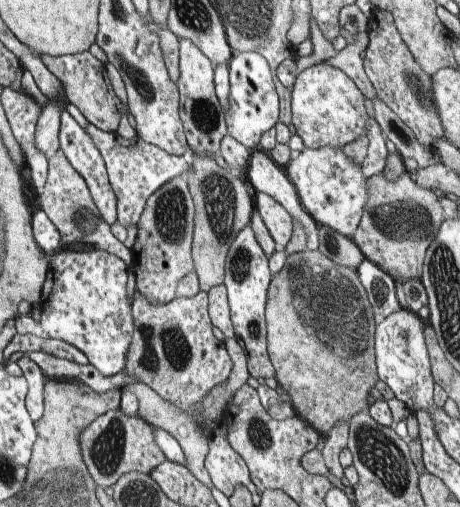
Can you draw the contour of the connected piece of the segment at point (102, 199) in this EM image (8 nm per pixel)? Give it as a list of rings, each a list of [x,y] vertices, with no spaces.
[[[66,108],[61,112],[59,146],[73,164],[73,167],[84,176],[91,189],[93,199],[96,200],[97,207],[100,208],[103,219],[109,225],[114,224],[118,220],[117,196],[111,184],[103,154],[99,151],[92,137],[86,132],[86,129],[80,127],[80,124],[66,111]]]

